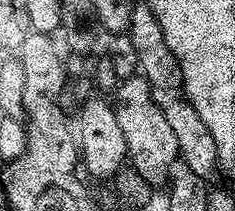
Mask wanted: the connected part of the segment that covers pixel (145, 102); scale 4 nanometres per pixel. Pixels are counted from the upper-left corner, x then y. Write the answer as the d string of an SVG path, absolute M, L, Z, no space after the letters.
M137 73L122 78L118 82L115 88L116 95L117 99L112 100L113 112L115 117L119 117L119 129L123 129L123 138L127 140L128 162L140 173L143 181L147 181L150 185L164 184L169 178L169 166L178 162L179 141L175 141L175 132L171 130L167 117L163 117L163 109L159 109L159 105L155 105L147 81Z

